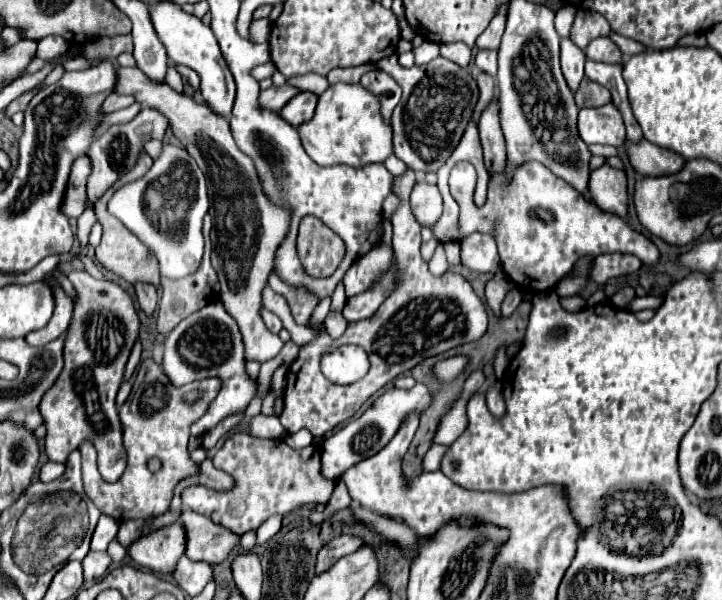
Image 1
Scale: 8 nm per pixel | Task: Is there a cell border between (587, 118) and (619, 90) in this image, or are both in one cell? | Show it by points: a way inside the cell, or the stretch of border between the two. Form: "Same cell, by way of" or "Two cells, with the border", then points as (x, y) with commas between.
Two cells, with the border (613, 103), (613, 105), (615, 105), (616, 109), (621, 113), (623, 117), (627, 138)

